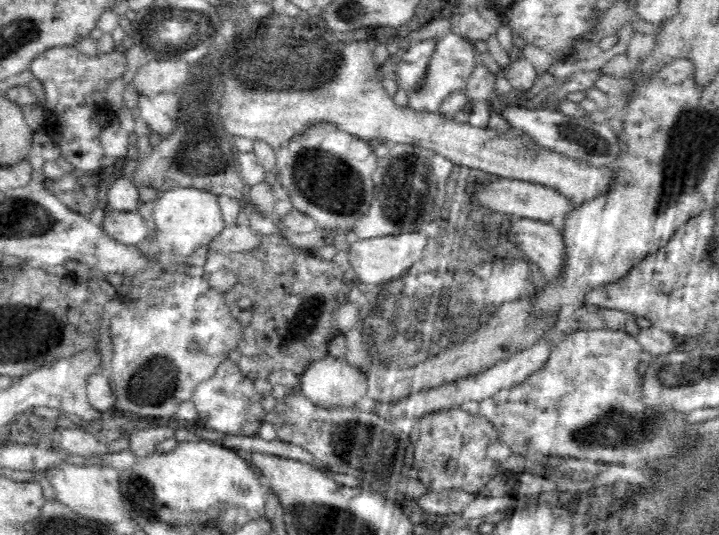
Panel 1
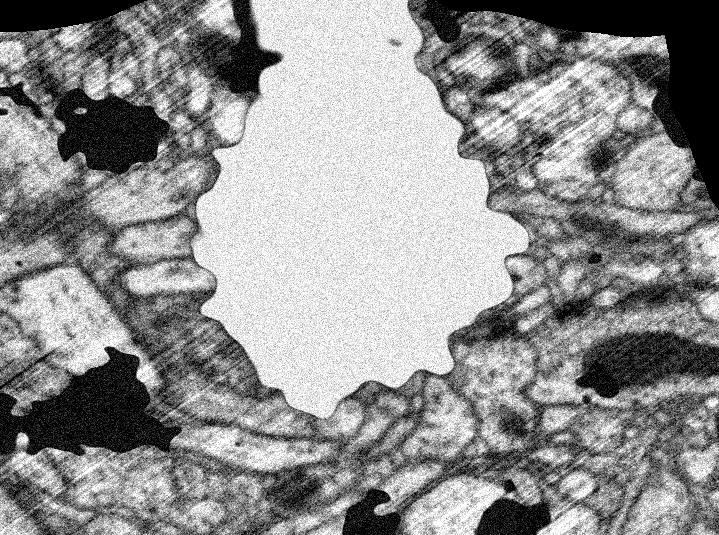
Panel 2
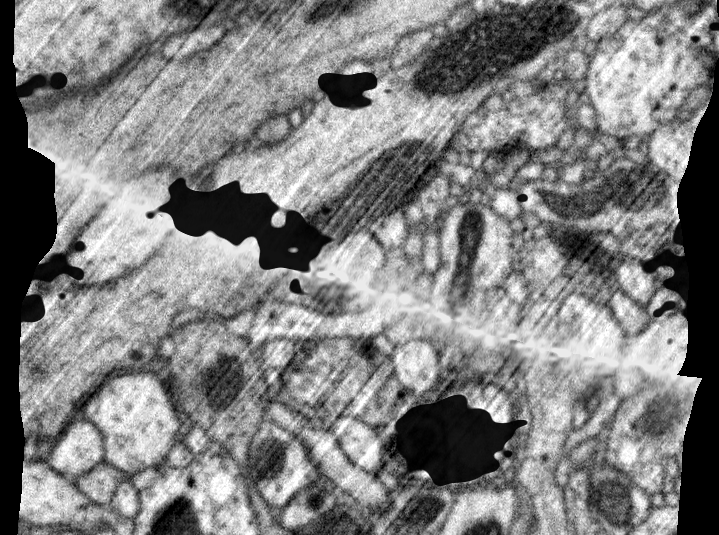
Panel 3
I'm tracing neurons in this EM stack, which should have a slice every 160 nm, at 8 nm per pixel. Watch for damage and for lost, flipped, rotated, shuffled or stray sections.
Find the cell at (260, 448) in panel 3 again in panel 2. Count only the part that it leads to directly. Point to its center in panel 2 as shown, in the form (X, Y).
(446, 425)

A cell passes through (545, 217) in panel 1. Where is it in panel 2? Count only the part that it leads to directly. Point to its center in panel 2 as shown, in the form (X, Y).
(175, 238)

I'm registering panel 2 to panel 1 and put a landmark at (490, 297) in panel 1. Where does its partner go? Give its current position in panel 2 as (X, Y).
(163, 342)

